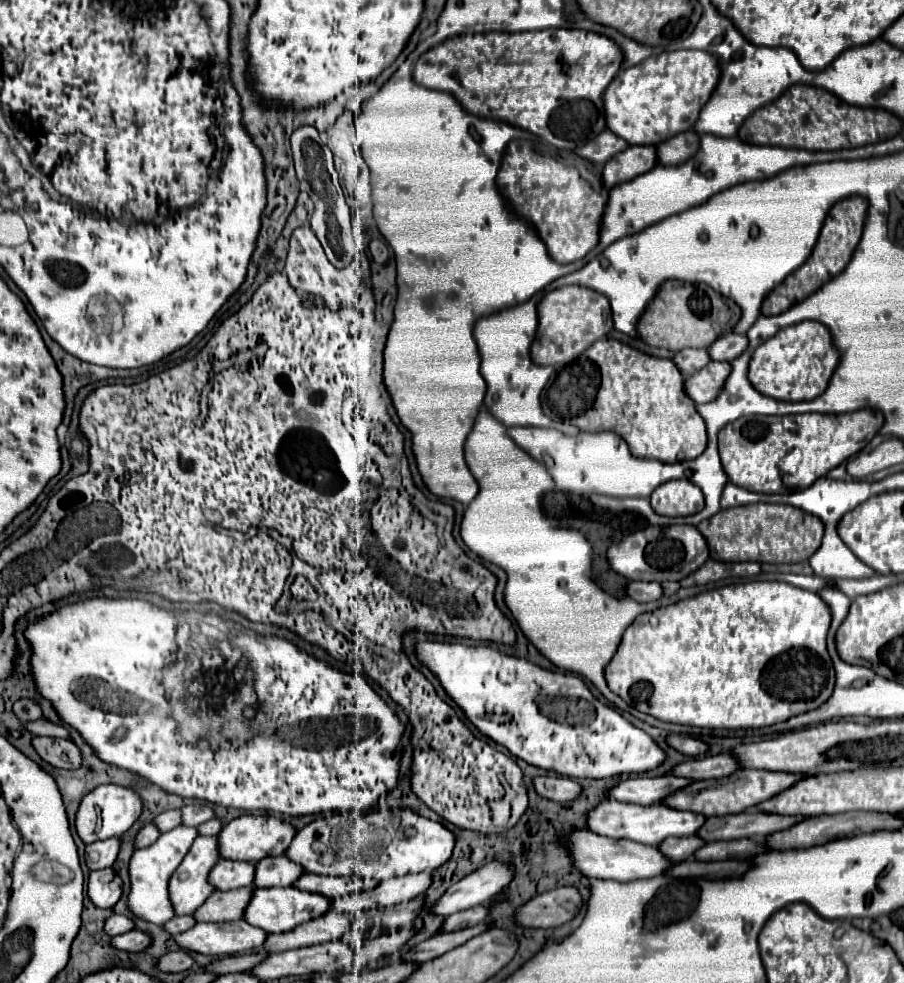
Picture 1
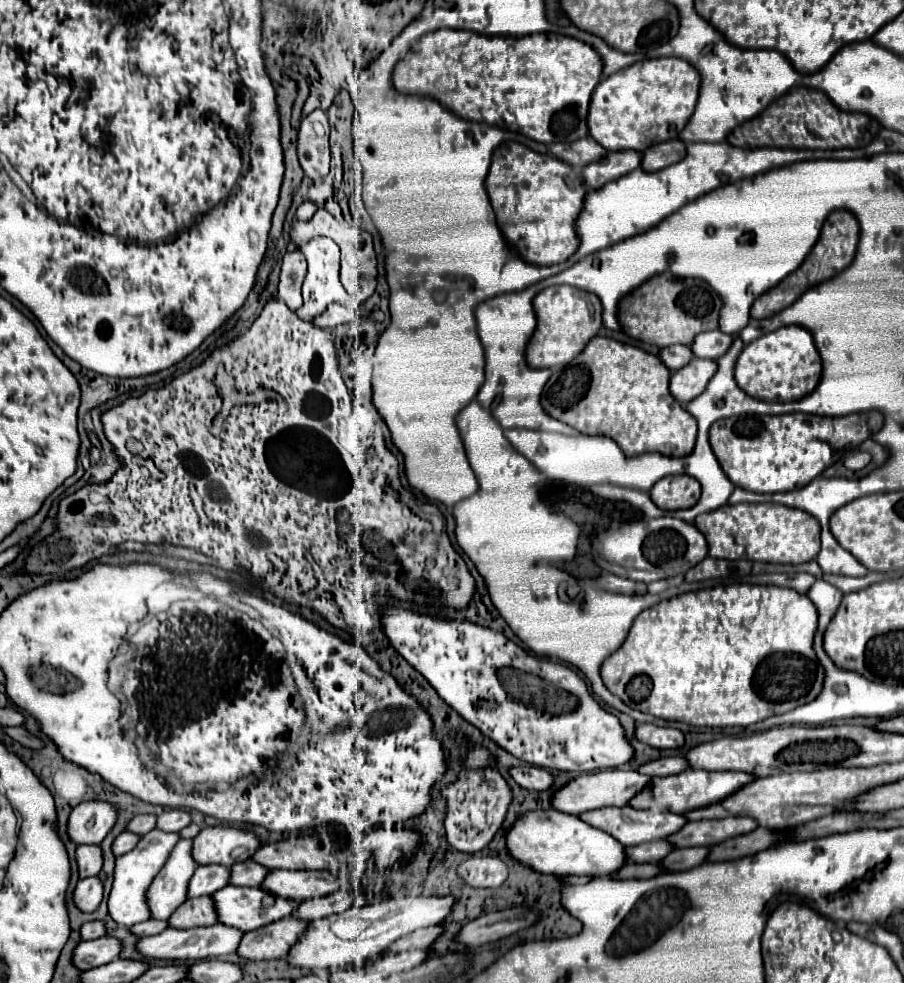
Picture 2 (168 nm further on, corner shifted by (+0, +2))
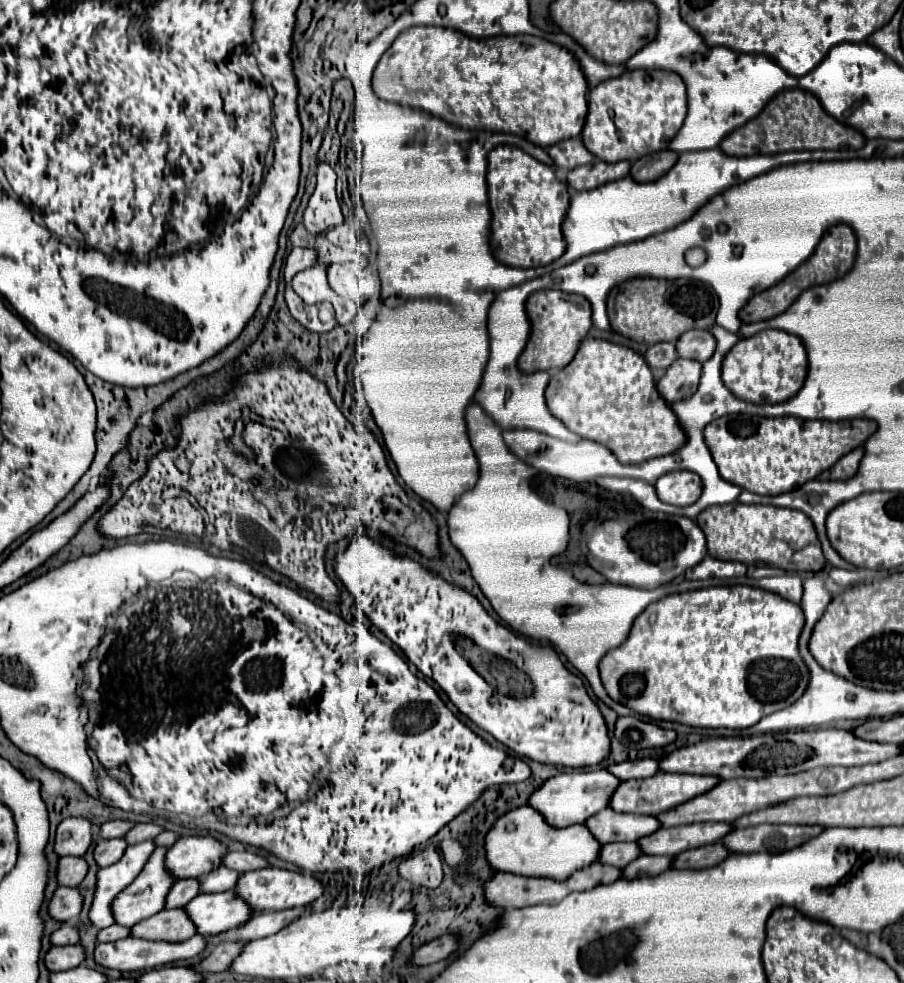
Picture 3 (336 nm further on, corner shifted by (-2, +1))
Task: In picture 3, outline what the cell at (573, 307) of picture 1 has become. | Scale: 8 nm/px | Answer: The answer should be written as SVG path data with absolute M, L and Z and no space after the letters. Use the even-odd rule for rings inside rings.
M539 290L527 298L525 310L531 322L531 334L525 350L517 360L519 370L531 374L539 370L565 368L573 360L579 342L587 336L591 328L591 304L577 294L567 294L561 290Z

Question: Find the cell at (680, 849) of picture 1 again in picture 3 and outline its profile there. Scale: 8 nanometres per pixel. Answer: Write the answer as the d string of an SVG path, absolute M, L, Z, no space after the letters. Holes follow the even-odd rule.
M613 842L607 846L601 846L599 860L609 866L625 868L629 862L633 862L637 856L641 856L641 850L635 842Z

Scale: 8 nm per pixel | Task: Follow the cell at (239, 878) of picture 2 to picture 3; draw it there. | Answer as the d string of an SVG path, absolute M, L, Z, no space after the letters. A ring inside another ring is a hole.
M219 866L219 868L211 870L211 874L207 874L207 876L203 876L199 880L199 892L201 894L209 894L209 892L227 892L227 890L233 890L237 878L239 878L239 872Z

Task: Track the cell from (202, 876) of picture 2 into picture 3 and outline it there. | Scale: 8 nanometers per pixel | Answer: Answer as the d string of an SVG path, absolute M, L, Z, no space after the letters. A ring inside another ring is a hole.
M175 880L169 894L167 894L165 908L183 908L197 894L199 894L197 880Z

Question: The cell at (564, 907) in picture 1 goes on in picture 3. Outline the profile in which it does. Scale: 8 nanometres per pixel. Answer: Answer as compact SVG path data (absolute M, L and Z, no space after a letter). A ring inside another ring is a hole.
M451 934L441 936L437 940L431 940L419 948L415 948L413 956L411 956L411 964L413 966L427 966L427 964L439 962L439 960L447 958L457 946L459 946L459 942L457 942L457 938L451 938Z

